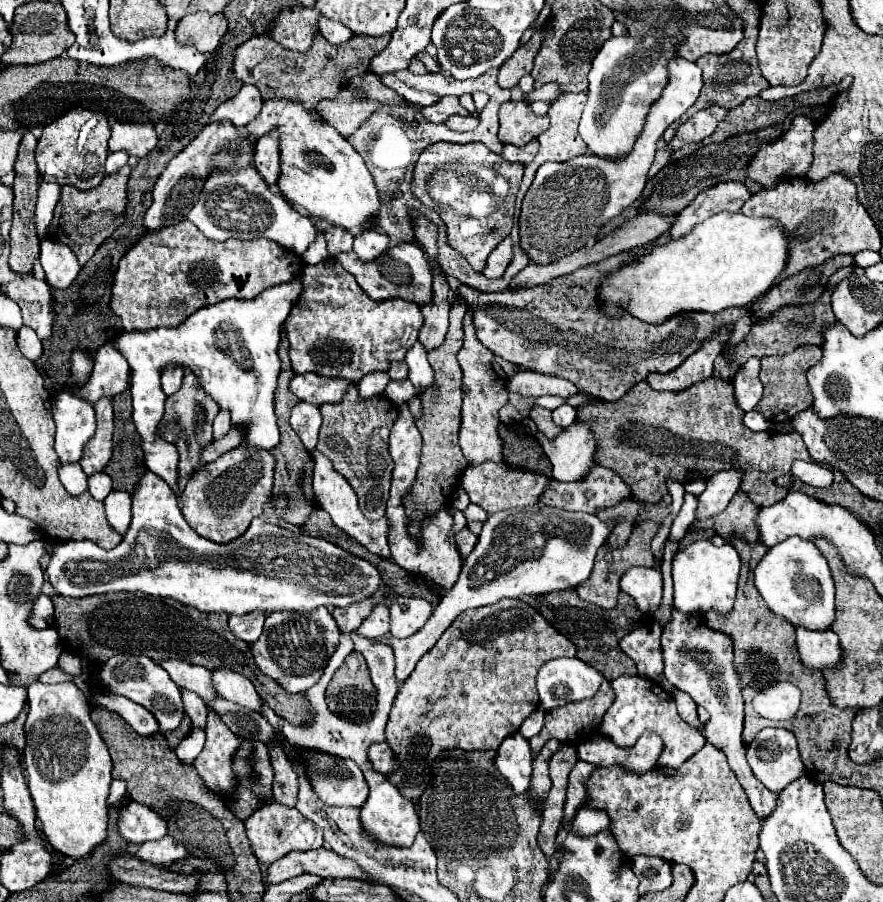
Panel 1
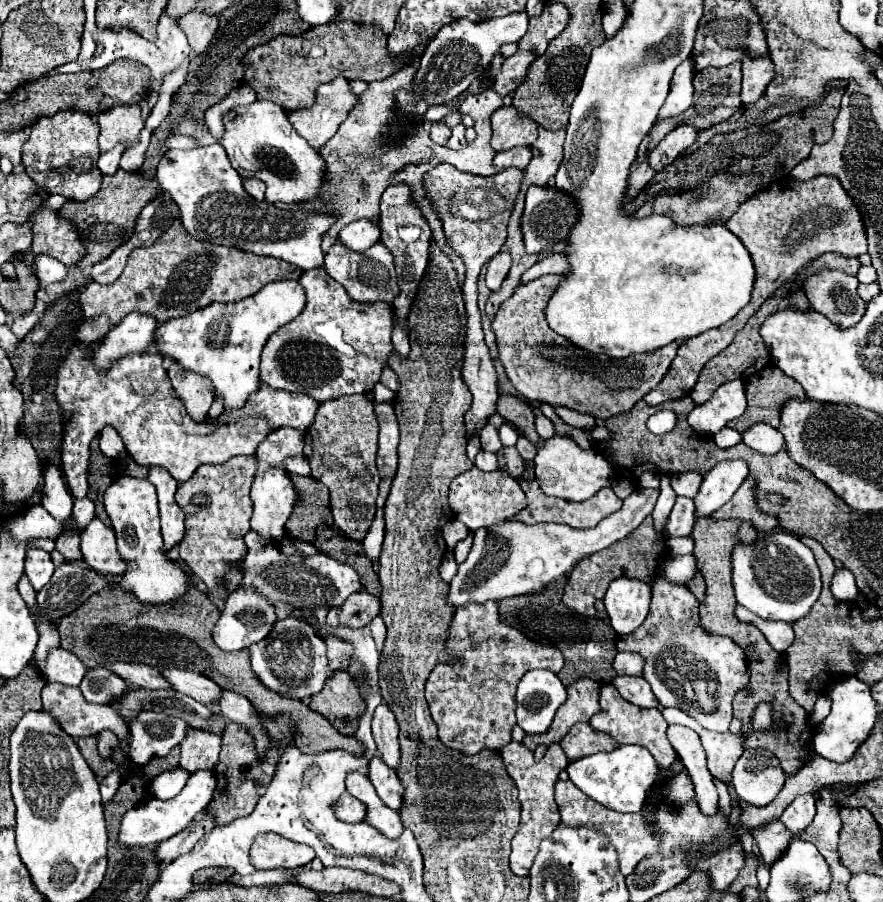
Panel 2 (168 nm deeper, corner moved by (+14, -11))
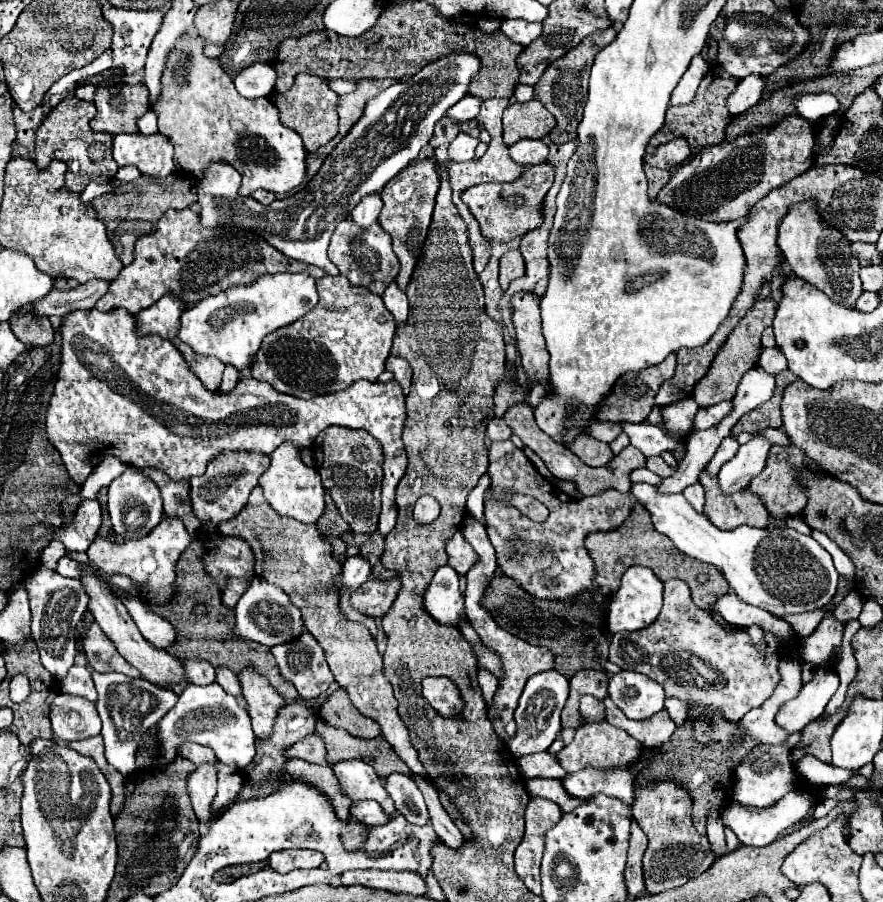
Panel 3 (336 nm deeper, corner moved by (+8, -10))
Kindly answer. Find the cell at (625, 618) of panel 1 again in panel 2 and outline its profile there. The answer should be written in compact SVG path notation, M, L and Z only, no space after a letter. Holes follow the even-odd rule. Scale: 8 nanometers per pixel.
M562 579L562 583L552 583L552 587L544 591L544 595L522 595L520 599L506 599L504 603L498 603L500 615L508 625L516 627L518 631L524 631L524 635L528 635L530 639L536 639L538 643L544 643L544 645L558 647L562 651L564 669L558 673L558 677L562 679L564 685L576 683L576 679L584 679L584 677L590 677L598 683L612 683L612 679L616 677L612 661L614 661L614 655L618 653L616 651L618 633L610 625L604 603L596 601L598 613L594 619L576 615L570 609L562 609L564 585L566 585L566 579Z

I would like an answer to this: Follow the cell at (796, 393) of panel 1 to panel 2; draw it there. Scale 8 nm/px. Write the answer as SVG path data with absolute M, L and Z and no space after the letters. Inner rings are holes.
M776 365L764 367L746 379L748 409L738 419L730 421L728 427L734 427L740 433L748 431L756 423L778 427L784 403L788 399L804 397L804 389L796 379L784 375L784 371L780 371Z

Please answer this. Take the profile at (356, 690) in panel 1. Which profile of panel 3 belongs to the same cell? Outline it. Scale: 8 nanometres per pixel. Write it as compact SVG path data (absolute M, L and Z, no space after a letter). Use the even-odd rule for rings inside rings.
M344 690L334 692L328 696L328 700L320 706L320 718L326 724L332 724L334 728L342 728L348 734L356 738L378 738L380 736L380 726L378 722L362 716L350 702L348 694Z

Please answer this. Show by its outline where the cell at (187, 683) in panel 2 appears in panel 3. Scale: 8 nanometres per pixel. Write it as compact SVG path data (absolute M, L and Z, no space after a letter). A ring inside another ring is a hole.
M82 574L80 578L90 602L88 602L88 612L94 616L94 622L102 628L102 632L114 642L116 650L128 660L128 664L132 664L136 670L140 670L142 678L146 678L148 682L152 684L158 684L158 686L168 686L168 684L178 684L178 682L186 682L186 678L182 678L182 662L176 660L174 656L170 656L168 652L164 650L158 650L154 646L150 646L144 636L140 634L138 626L134 624L134 620L130 618L128 610L124 608L124 604L118 600L118 596L112 594L110 586L106 582L100 582L94 574Z

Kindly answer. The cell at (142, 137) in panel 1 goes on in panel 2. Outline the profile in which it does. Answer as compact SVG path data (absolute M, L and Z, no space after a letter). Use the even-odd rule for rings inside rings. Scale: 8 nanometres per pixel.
M138 105L112 107L112 111L104 111L98 115L98 123L100 151L108 151L116 145L124 145L126 149L130 149L140 143L140 131L144 127L144 121L140 117Z

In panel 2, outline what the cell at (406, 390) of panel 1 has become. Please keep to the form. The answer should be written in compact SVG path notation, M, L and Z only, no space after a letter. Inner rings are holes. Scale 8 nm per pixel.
M376 383L376 387L374 387L374 401L376 403L392 403L394 401L394 397L396 397L396 393L394 391L390 391L388 387L384 387L382 383Z

